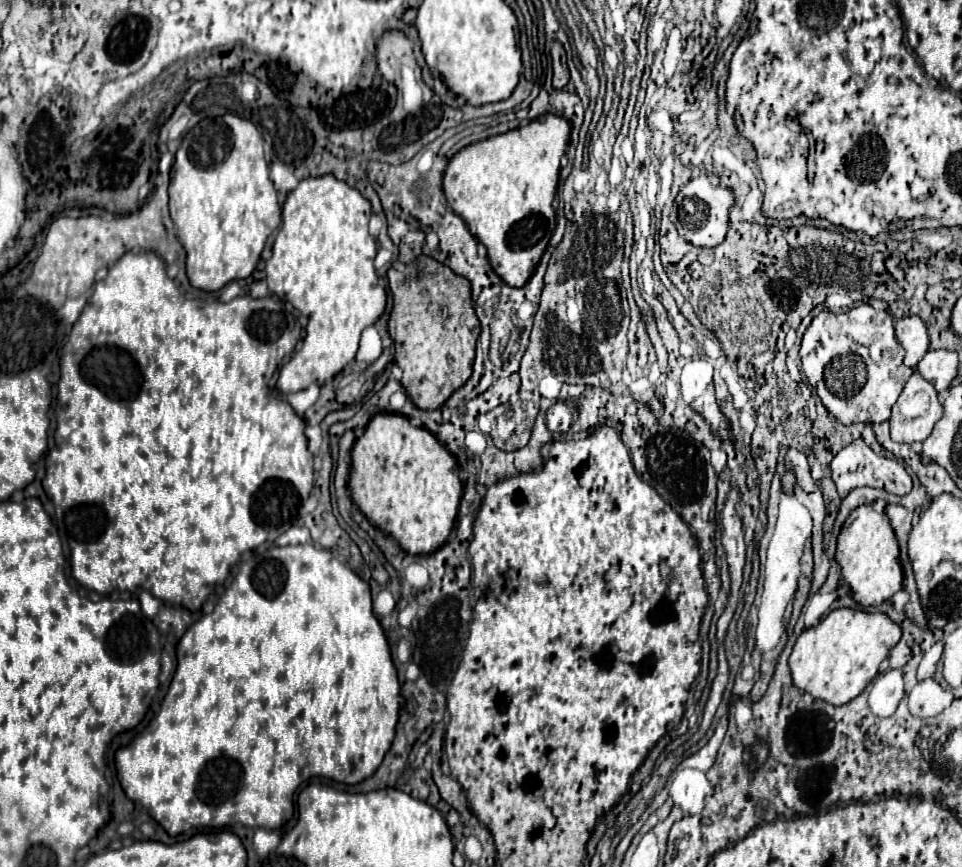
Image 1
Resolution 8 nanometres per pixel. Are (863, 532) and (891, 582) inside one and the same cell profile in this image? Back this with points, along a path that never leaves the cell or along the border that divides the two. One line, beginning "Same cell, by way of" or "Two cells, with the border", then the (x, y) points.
Same cell, by way of (877, 567)

